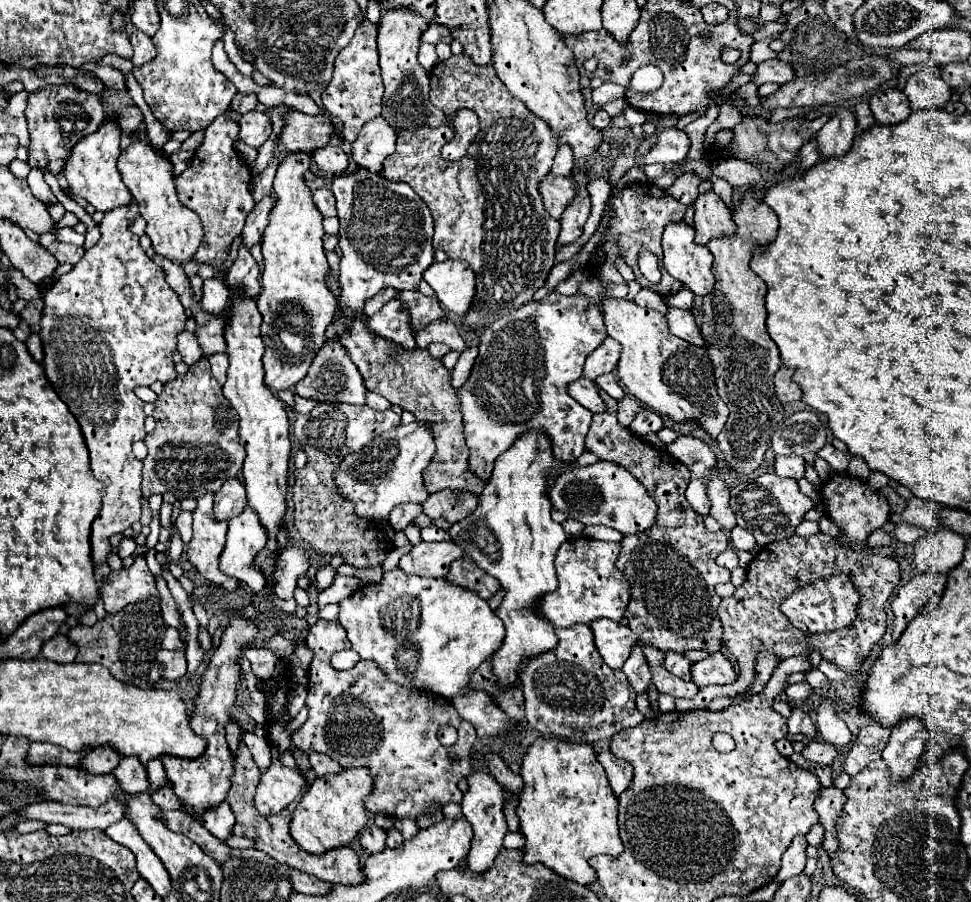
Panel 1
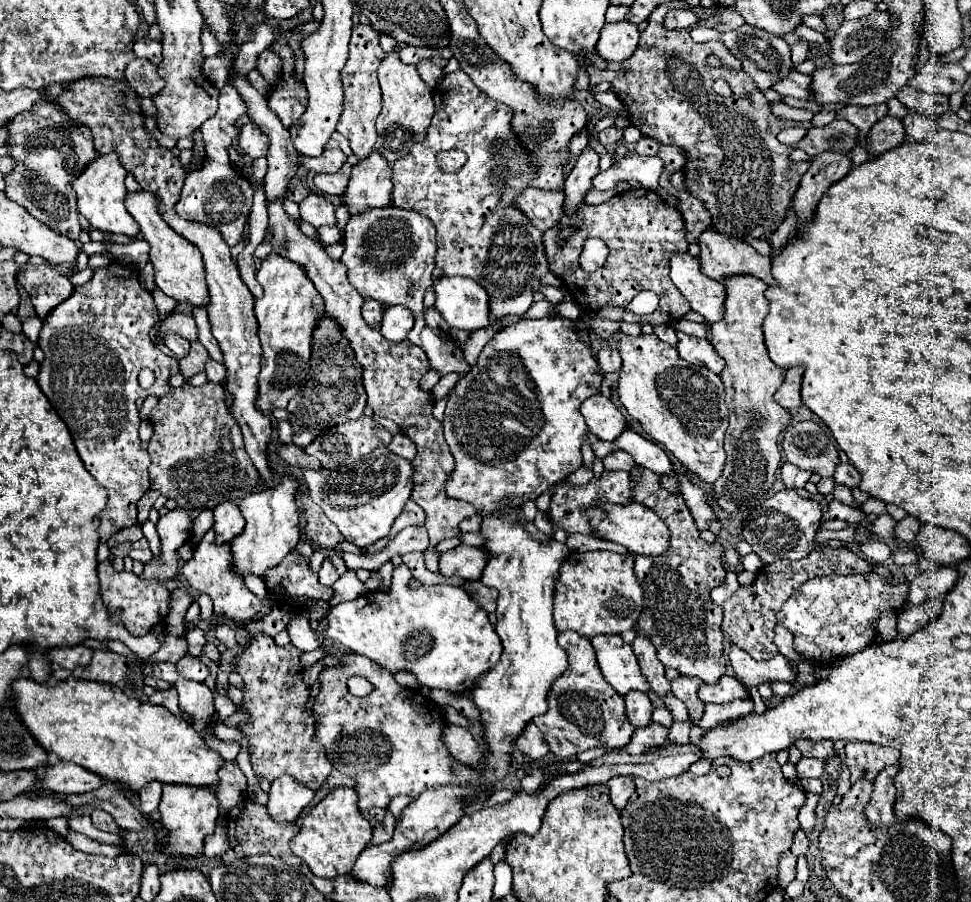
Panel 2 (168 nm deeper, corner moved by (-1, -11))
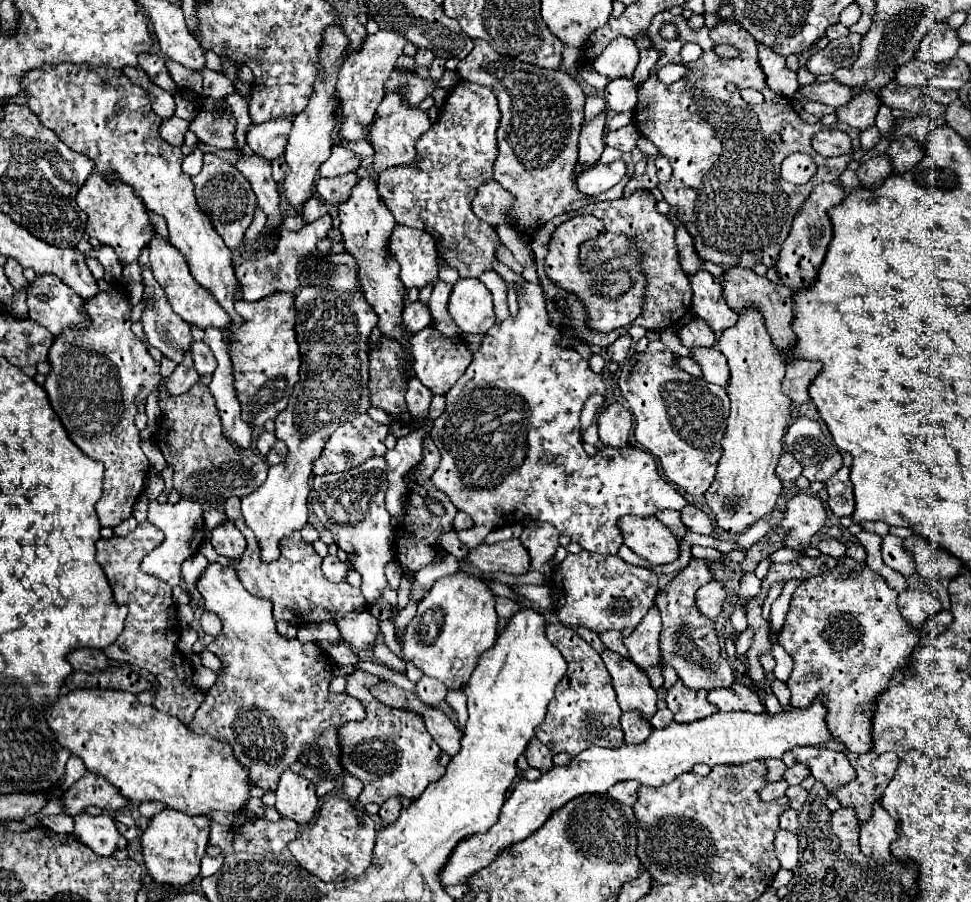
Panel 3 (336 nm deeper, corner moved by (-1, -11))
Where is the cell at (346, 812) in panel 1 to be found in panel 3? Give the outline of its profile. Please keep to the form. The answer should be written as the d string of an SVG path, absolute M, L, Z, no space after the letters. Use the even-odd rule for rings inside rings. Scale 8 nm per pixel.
M328 797L318 813L318 819L310 825L310 829L306 829L306 835L308 837L298 837L288 845L294 859L318 879L338 883L362 875L370 865L376 825L370 817L358 817L350 801Z

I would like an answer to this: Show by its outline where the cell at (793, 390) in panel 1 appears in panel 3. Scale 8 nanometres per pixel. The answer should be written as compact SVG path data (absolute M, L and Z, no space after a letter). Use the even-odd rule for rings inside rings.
M794 359L788 369L786 377L782 381L782 391L794 401L794 403L808 403L808 387L820 373L822 363L820 361L808 361L808 359Z

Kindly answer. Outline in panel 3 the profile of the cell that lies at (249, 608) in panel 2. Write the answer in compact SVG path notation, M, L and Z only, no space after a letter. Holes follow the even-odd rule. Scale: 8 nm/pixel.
M218 563L208 565L198 581L198 591L204 597L204 607L216 613L222 621L222 633L208 645L208 649L222 661L222 671L188 727L200 735L208 733L216 735L216 739L226 739L234 749L238 763L250 771L250 781L256 787L274 791L278 787L278 775L290 769L312 781L316 795L324 797L336 787L342 773L338 729L348 721L362 721L366 717L364 705L348 693L336 695L328 691L336 663L320 643L302 643L298 639L282 637L274 625L272 603L246 591L236 579L234 567L222 567Z

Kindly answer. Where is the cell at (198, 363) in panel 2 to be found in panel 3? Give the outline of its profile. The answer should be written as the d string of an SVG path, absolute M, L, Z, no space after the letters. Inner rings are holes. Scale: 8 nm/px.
M186 353L184 361L174 369L174 373L162 383L164 389L170 393L170 395L182 395L186 393L194 383L198 383L200 375L196 373L196 369L192 367L192 357Z

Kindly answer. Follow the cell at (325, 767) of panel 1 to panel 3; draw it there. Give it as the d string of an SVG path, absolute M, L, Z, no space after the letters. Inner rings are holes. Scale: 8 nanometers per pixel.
M348 773L344 775L344 793L346 793L352 801L358 799L358 795L362 793L362 789L364 789L364 785L362 785L360 779L356 779L356 777L348 775Z

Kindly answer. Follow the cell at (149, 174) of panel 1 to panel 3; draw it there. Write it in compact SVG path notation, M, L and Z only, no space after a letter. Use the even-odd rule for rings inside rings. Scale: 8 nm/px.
M154 235L154 239L150 241L148 249L150 249L150 267L152 267L152 273L154 273L156 281L160 283L160 287L164 289L164 293L168 297L168 303L172 305L176 315L180 315L186 323L196 325L200 329L206 329L206 327L226 329L232 323L228 313L216 303L214 295L208 293L204 287L200 287L200 283L188 271L188 263L184 263L184 255L180 255L176 251L176 247L172 247L160 235Z

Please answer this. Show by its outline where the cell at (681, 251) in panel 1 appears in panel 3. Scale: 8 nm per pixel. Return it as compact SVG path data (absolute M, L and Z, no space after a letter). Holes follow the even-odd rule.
M698 271L690 277L690 285L694 293L692 309L712 331L722 333L724 329L736 325L738 313L724 303L720 281L716 281L708 271Z

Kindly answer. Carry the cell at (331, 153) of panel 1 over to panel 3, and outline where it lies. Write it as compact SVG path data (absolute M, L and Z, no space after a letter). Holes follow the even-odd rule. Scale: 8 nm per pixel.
M338 175L338 177L332 177L332 179L320 177L316 191L326 203L340 205L350 197L356 183L358 183L356 175Z

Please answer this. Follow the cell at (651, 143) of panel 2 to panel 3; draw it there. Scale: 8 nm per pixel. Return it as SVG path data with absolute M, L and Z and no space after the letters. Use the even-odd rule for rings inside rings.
M648 157L648 165L646 165L646 171L644 171L642 179L630 179L630 181L628 181L626 193L636 191L636 189L652 191L652 189L658 187L658 177L656 177L656 165L654 165L654 159L656 159L656 157Z

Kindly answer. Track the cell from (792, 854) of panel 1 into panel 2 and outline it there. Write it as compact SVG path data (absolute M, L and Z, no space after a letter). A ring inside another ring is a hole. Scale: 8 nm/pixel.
M802 829L796 833L796 839L794 839L794 845L792 845L792 853L798 857L798 855L806 855L808 851L808 839L806 835L802 833Z

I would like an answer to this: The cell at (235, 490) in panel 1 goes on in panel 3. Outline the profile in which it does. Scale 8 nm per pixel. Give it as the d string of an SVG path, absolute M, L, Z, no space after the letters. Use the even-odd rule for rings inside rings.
M226 521L224 527L216 527L216 531L212 531L210 543L218 555L224 555L228 559L240 559L246 549L246 539L232 521Z

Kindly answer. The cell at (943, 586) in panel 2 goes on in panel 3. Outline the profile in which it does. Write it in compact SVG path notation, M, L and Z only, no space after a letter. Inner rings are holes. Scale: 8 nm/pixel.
M904 591L898 595L898 611L904 617L904 621L912 629L920 629L922 623L940 611L940 603L936 597L932 597L928 591Z

